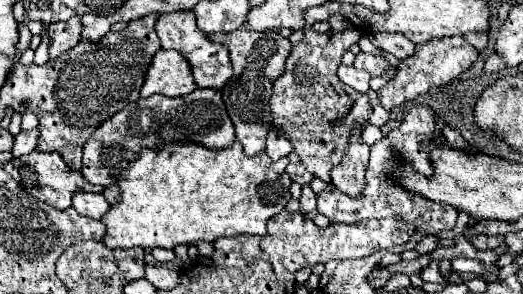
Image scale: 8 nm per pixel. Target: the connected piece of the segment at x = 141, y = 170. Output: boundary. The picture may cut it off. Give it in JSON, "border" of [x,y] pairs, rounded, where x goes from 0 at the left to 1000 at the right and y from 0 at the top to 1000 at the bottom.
{"border":[[[459,480],[428,514],[390,514],[371,486],[329,486],[329,500],[310,500],[306,514],[275,507],[268,534],[229,609],[222,629],[229,643],[229,677],[214,690],[210,718],[195,738],[207,772],[195,827],[207,847],[252,847],[272,840],[275,854],[310,840],[333,847],[340,833],[371,833],[379,820],[413,820],[421,806],[447,806],[459,793],[470,799],[505,799],[509,752],[547,704],[554,684],[554,602],[547,595],[551,541],[535,541],[520,554],[512,527],[470,534]]]}

